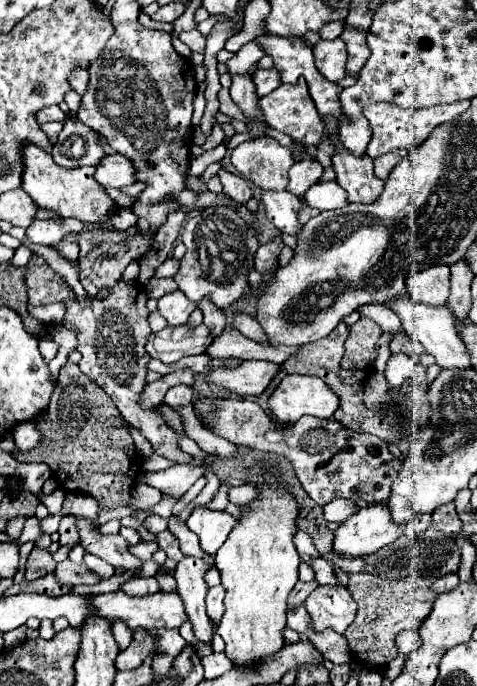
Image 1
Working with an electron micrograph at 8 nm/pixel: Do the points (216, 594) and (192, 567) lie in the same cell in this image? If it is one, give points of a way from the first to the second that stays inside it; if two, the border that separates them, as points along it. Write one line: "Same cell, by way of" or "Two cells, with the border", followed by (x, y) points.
Two cells, with the border (210, 588), (206, 596), (206, 610), (207, 615), (209, 616), (209, 619), (212, 621), (212, 624), (214, 625), (215, 629)

